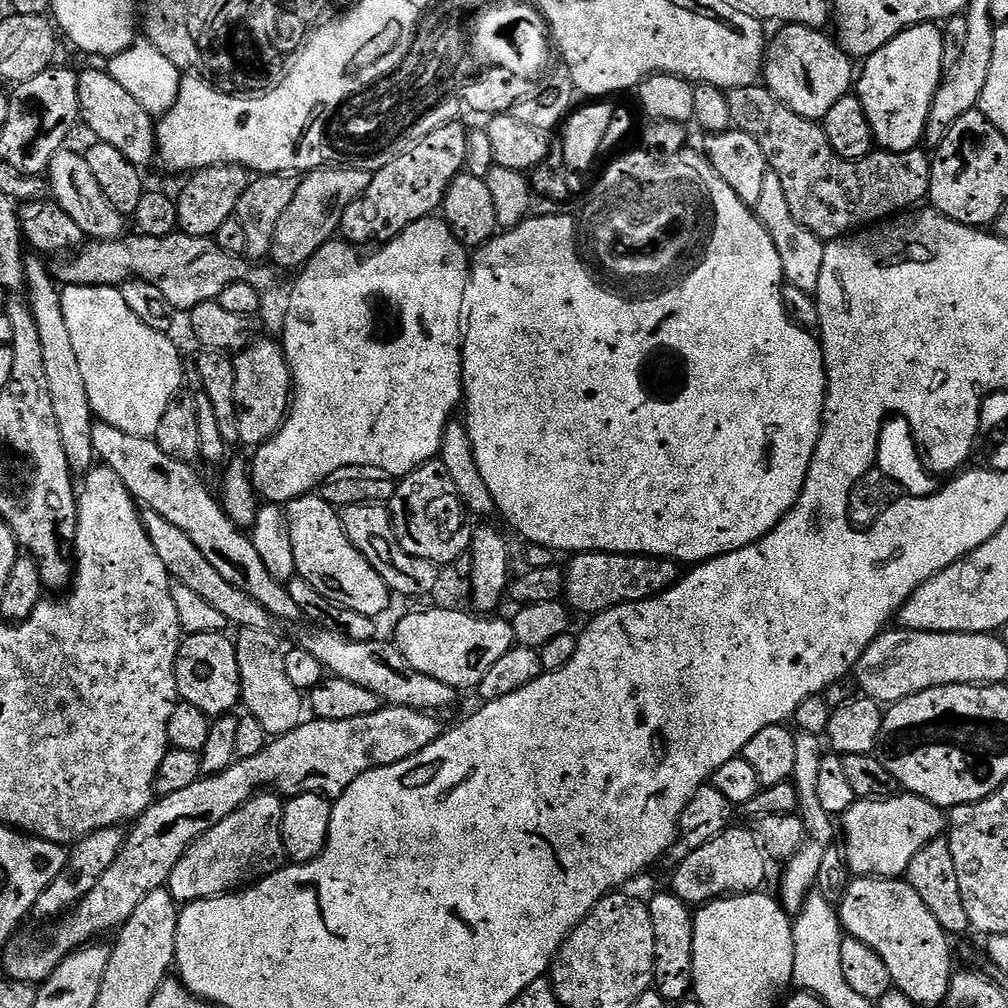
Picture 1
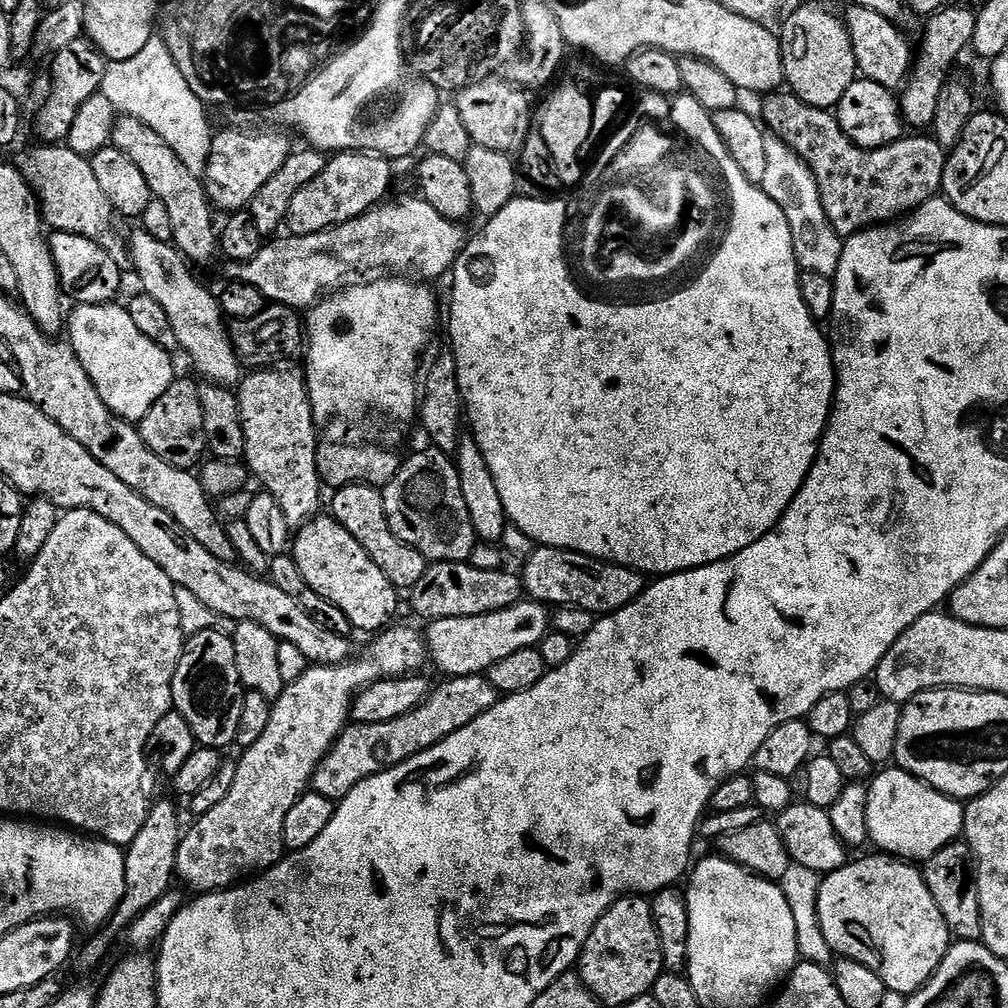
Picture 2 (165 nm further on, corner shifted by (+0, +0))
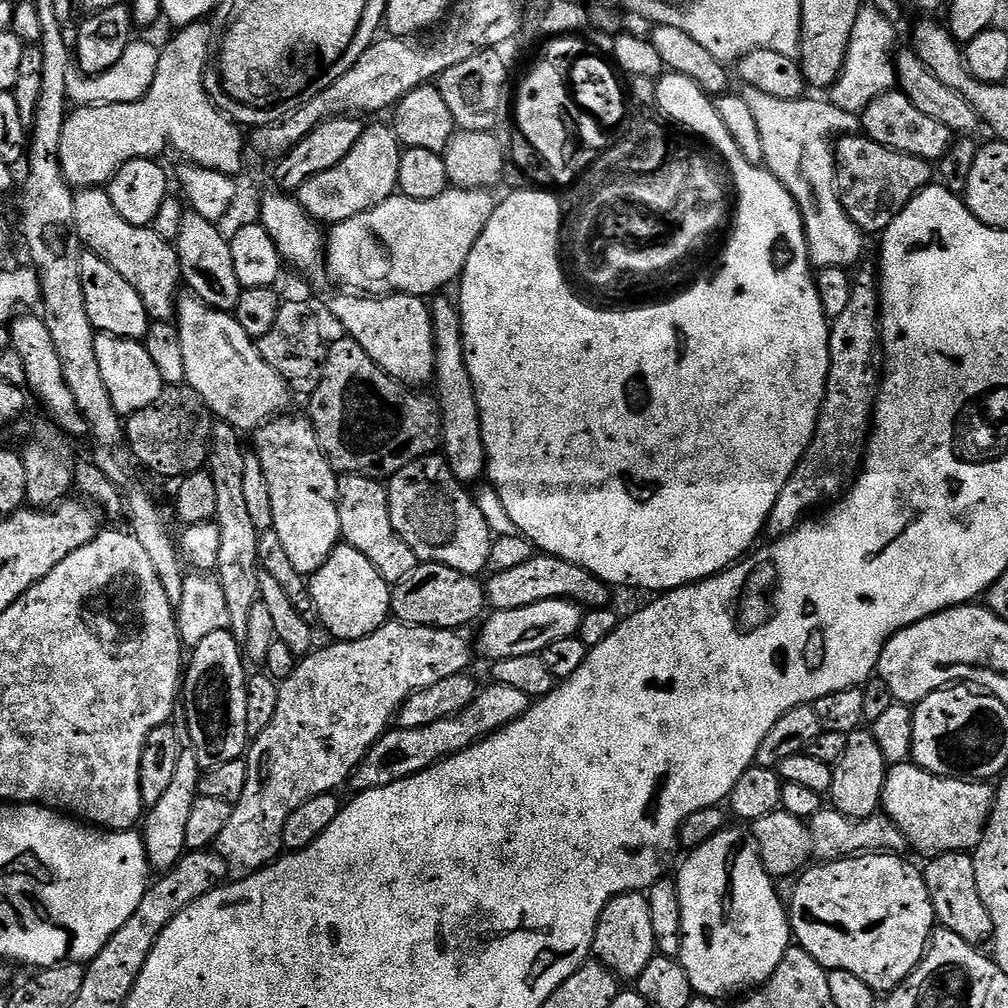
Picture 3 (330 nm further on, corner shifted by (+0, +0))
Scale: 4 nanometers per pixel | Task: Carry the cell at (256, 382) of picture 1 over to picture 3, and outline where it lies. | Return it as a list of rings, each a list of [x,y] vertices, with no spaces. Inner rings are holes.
[[[304,414],[290,415],[277,415],[255,430],[254,454],[262,462],[266,486],[270,486],[270,502],[274,505],[271,531],[278,534],[298,574],[310,578],[342,540],[336,501],[338,473],[320,448],[311,419]]]

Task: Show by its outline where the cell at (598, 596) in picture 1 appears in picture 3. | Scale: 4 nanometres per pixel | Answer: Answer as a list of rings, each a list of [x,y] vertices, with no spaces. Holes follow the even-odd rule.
[[[533,554],[526,562],[510,566],[510,570],[493,572],[488,578],[486,600],[498,612],[518,610],[522,606],[534,606],[534,602],[547,600],[572,600],[588,610],[602,608],[609,603],[609,585],[604,584],[582,566],[574,566],[557,556]]]

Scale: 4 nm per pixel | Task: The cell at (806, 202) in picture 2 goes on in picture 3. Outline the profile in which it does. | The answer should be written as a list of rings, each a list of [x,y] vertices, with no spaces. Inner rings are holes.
[[[744,84],[738,94],[754,113],[754,123],[762,137],[763,167],[786,186],[802,214],[809,264],[816,270],[851,269],[859,265],[866,236],[848,217],[836,193],[836,153],[832,139],[855,133],[861,127],[861,117],[855,112],[838,110],[827,99],[783,100],[762,94],[762,90],[754,90],[749,84]]]

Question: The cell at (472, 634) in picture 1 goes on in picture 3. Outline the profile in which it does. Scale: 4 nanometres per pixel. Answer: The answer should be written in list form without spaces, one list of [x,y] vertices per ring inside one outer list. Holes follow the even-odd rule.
[[[547,600],[534,602],[534,606],[522,606],[518,610],[493,611],[492,617],[489,615],[479,625],[479,655],[481,652],[482,655],[489,656],[489,661],[492,662],[502,658],[518,658],[522,654],[538,656],[542,650],[546,650],[546,646],[550,646],[550,642],[558,638],[578,636],[585,613],[585,609],[572,600]]]

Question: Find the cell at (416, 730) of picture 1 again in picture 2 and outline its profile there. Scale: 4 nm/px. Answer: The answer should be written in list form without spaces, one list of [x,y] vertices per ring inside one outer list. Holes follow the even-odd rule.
[[[487,675],[479,676],[454,676],[437,683],[433,687],[432,695],[418,710],[410,714],[402,714],[394,722],[378,722],[377,724],[353,723],[344,729],[337,738],[328,755],[316,768],[310,785],[311,791],[327,800],[339,802],[362,782],[371,776],[382,774],[450,738],[462,726],[474,722],[486,710],[496,705],[498,693],[496,687],[489,682]]]

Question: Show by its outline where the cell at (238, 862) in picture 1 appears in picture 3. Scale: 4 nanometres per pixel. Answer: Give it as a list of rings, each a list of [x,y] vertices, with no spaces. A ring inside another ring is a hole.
[[[389,622],[382,625],[378,630],[374,630],[374,634],[370,634],[366,638],[328,642],[325,648],[317,647],[297,663],[294,674],[290,674],[290,678],[286,678],[280,684],[278,710],[274,714],[274,722],[270,722],[270,726],[266,726],[266,730],[262,730],[262,734],[251,741],[246,753],[248,762],[246,790],[242,790],[242,798],[238,798],[238,802],[232,805],[230,822],[226,822],[226,826],[218,834],[214,845],[214,851],[220,855],[222,862],[226,862],[228,876],[232,880],[244,880],[250,874],[257,872],[259,868],[267,868],[273,860],[277,859],[285,851],[284,831],[286,830],[286,818],[290,818],[290,814],[294,814],[294,810],[298,810],[298,806],[302,806],[302,802],[327,792],[335,793],[340,790],[336,788],[342,787],[343,784],[345,787],[346,782],[352,779],[352,771],[362,762],[362,758],[366,758],[370,746],[374,746],[374,742],[378,742],[381,736],[393,727],[397,710],[404,705],[406,698],[410,694],[414,694],[426,686],[434,686],[434,682],[442,682],[442,678],[450,678],[459,672],[469,671],[470,666],[468,666],[468,663],[472,660],[472,652],[474,656],[474,640],[473,637],[471,640],[467,636],[468,634],[463,628],[423,628],[417,624]]]

